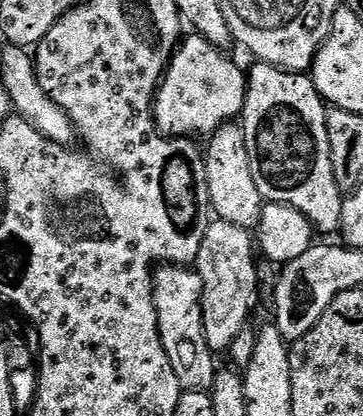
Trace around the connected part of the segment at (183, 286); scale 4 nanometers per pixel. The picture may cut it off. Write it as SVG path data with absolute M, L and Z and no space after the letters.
M164 263L156 268L153 276L159 334L165 353L173 363L173 371L177 371L177 379L186 392L206 393L215 386L217 364L215 365L216 354L205 339L201 275L194 268L185 265Z

